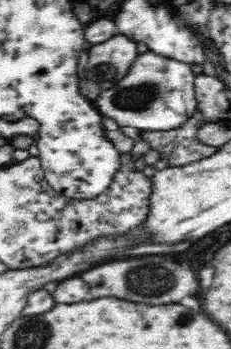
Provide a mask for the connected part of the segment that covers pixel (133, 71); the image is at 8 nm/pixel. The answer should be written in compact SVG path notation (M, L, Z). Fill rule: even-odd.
M148 51L135 59L123 79L110 89L102 90L93 104L101 116L117 122L120 128L135 127L147 131L177 129L195 114L195 78L189 64Z

